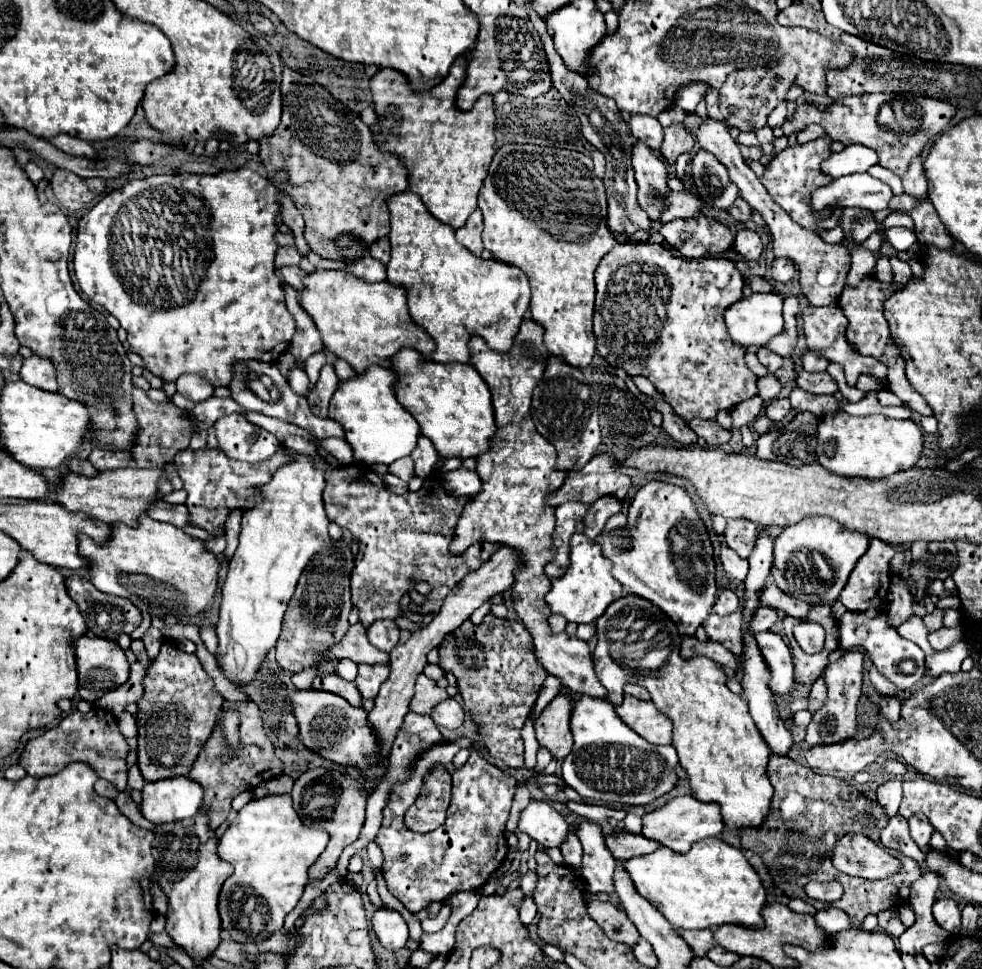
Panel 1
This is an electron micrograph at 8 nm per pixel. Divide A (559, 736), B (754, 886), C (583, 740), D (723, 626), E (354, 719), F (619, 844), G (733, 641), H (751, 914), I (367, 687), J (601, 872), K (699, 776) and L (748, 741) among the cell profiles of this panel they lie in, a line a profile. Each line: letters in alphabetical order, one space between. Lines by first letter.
A
B H
C
D G
E
F
I
J
K L

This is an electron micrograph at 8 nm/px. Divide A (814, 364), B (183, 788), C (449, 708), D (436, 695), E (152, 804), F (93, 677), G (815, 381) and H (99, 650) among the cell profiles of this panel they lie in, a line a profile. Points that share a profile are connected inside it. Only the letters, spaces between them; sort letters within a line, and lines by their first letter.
A
B E
C
D
F H
G

